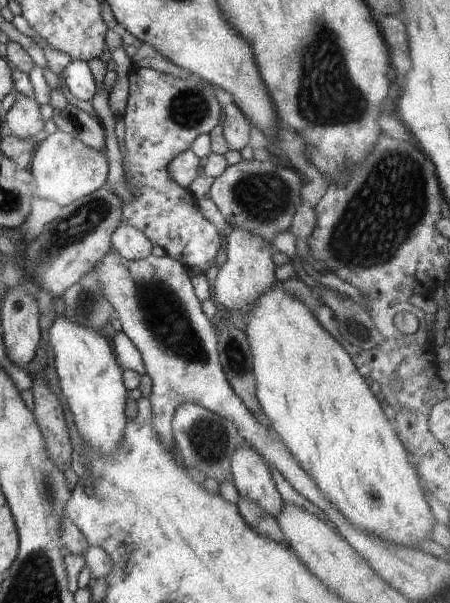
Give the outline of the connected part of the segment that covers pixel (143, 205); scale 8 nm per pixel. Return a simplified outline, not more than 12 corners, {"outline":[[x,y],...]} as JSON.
{"outline":[[128,74],[120,225],[187,270],[218,230],[167,165],[223,108],[197,75]]}

